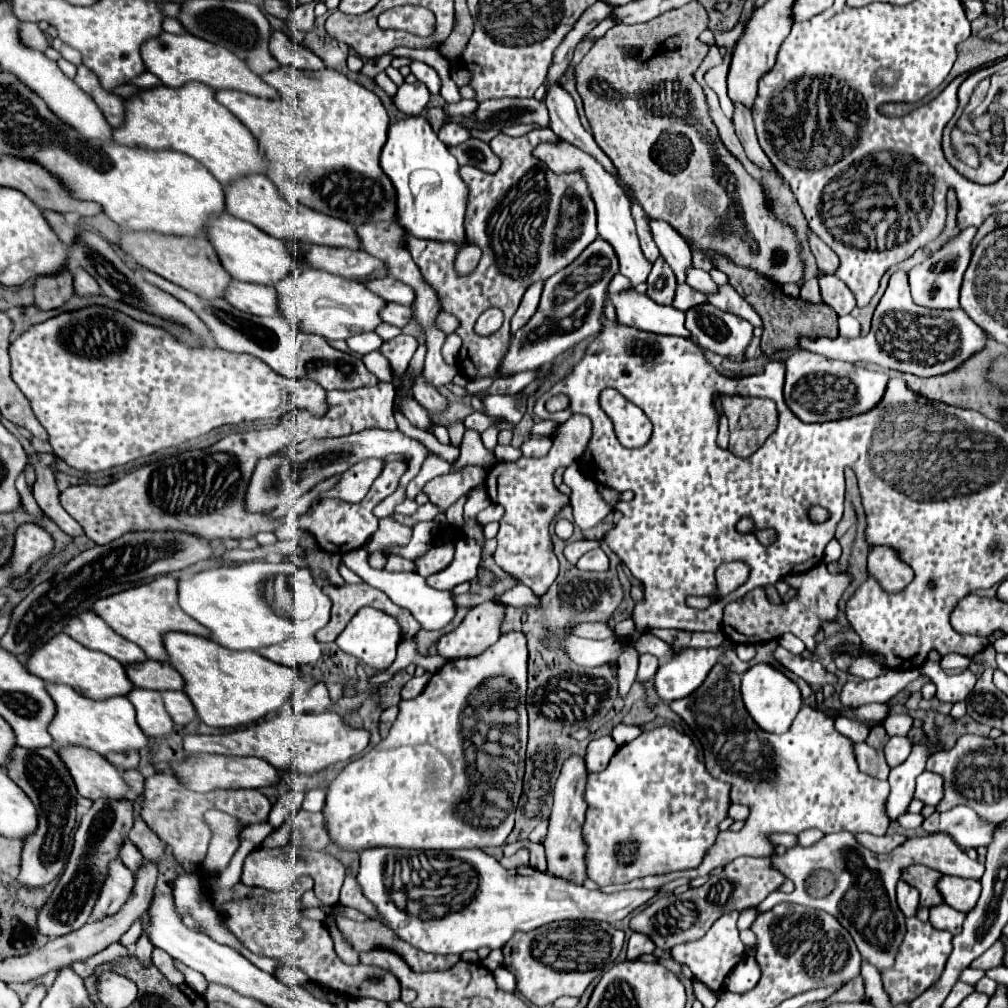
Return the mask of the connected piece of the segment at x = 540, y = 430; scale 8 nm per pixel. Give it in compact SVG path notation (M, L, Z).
M543 420L533 426L531 434L550 436L555 432L558 426L559 425L552 420Z

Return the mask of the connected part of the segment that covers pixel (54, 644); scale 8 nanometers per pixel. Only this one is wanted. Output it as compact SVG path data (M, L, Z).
M57 634L47 644L43 644L39 650L35 650L27 662L27 670L31 670L31 674L43 678L49 684L71 686L79 694L93 698L93 700L125 696L125 694L129 694L129 690L135 688L135 686L131 686L131 680L125 674L125 666L119 660L115 660L103 652L83 648L79 642L75 642L67 634Z

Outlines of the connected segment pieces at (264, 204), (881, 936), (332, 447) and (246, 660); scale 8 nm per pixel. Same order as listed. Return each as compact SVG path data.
M263 174L235 180L231 186L225 188L225 200L227 200L227 212L231 216L251 222L259 230L275 238L283 238L289 242L297 240L297 242L307 242L307 244L321 244L321 246L331 246L331 248L351 248L351 250L359 248L359 242L355 242L355 228L349 222L331 218L327 214L319 214L317 210L311 210L301 204L297 206L289 204L279 194L279 190L275 190L275 184Z
M835 832L823 836L815 846L797 846L793 850L787 850L783 856L773 854L771 858L773 866L781 870L785 878L793 880L795 890L791 894L773 892L757 908L767 912L775 904L793 902L835 916L839 924L847 928L853 936L861 958L877 970L885 970L895 962L895 952L899 952L903 934L907 932L905 916L895 900L895 884L901 878L903 868L911 864L923 864L943 874L963 878L981 880L983 876L983 864L979 860L971 860L953 842L953 838L943 832L927 834L921 838L909 838L905 844L897 846L889 854L873 854L871 850L861 846L851 832Z
M373 428L373 430L361 430L357 434L349 434L349 436L341 436L341 438L323 438L323 440L315 440L311 444L311 470L307 468L307 490L311 490L317 482L329 478L329 476L335 476L335 474L341 474L345 472L347 468L351 468L353 464L365 460L365 458L383 458L383 456L389 456L389 454L407 454L409 456L409 470L401 477L396 491L380 502L373 510L377 518L384 518L394 513L395 506L403 502L406 498L406 487L417 476L423 460L429 456L429 450L419 442L419 440L413 440L409 436L405 436L403 432L399 430L379 430L379 428Z
M185 632L165 634L163 642L171 654L171 666L185 680L183 692L189 694L197 716L207 726L237 728L253 724L285 706L293 696L297 672L289 666L275 664L257 652L227 650L217 642Z

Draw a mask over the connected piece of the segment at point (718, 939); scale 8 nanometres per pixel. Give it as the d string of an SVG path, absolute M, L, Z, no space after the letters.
M733 910L723 914L723 918L719 918L711 930L707 930L707 934L699 940L693 942L681 942L679 946L671 948L671 954L677 962L685 962L689 966L689 970L703 982L707 984L711 990L721 990L723 980L727 978L727 974L733 970L733 966L743 958L745 954L745 946L739 938L739 930L737 930L737 916L740 912Z

